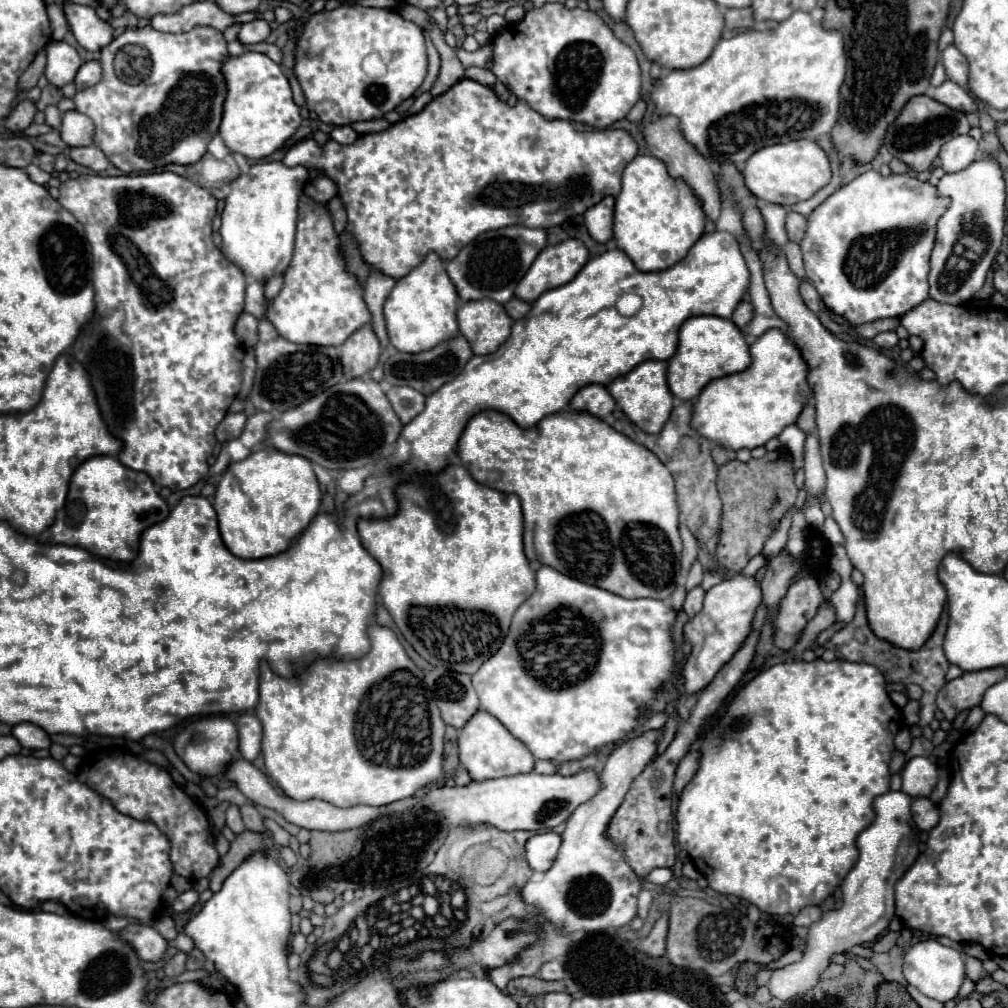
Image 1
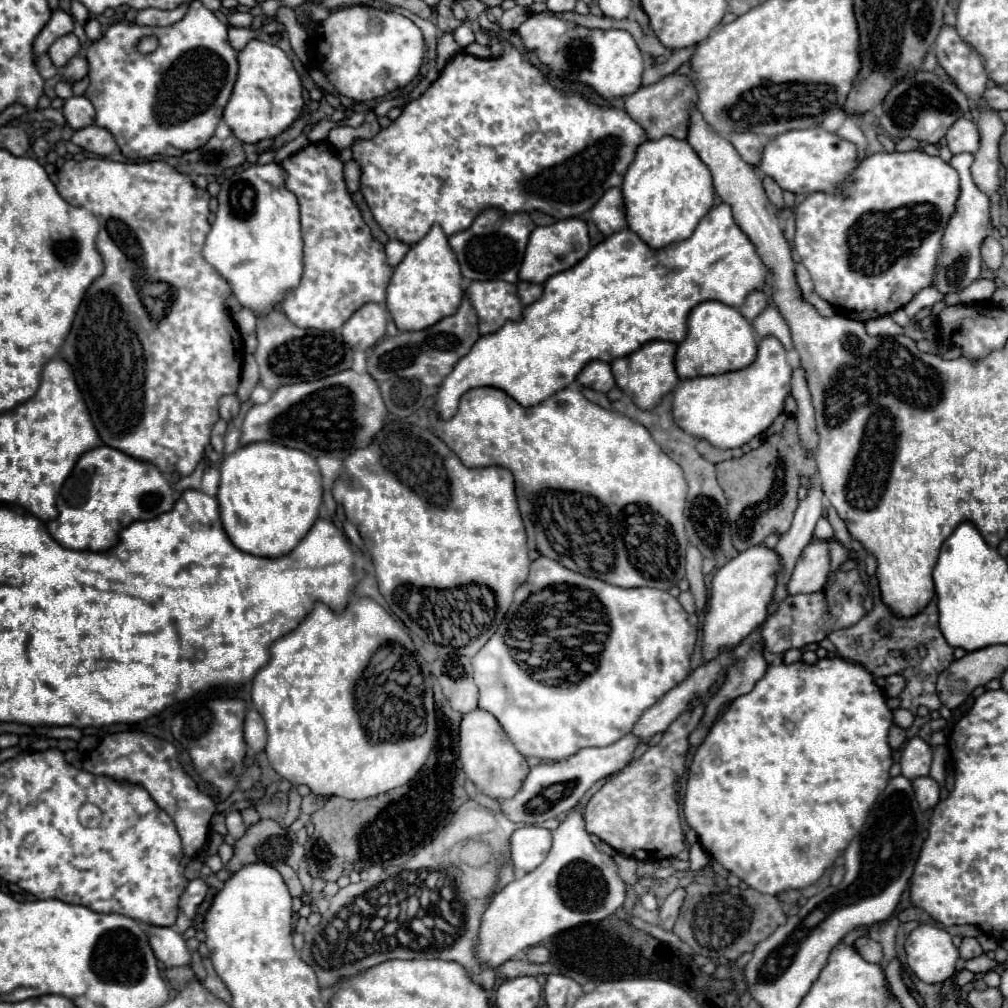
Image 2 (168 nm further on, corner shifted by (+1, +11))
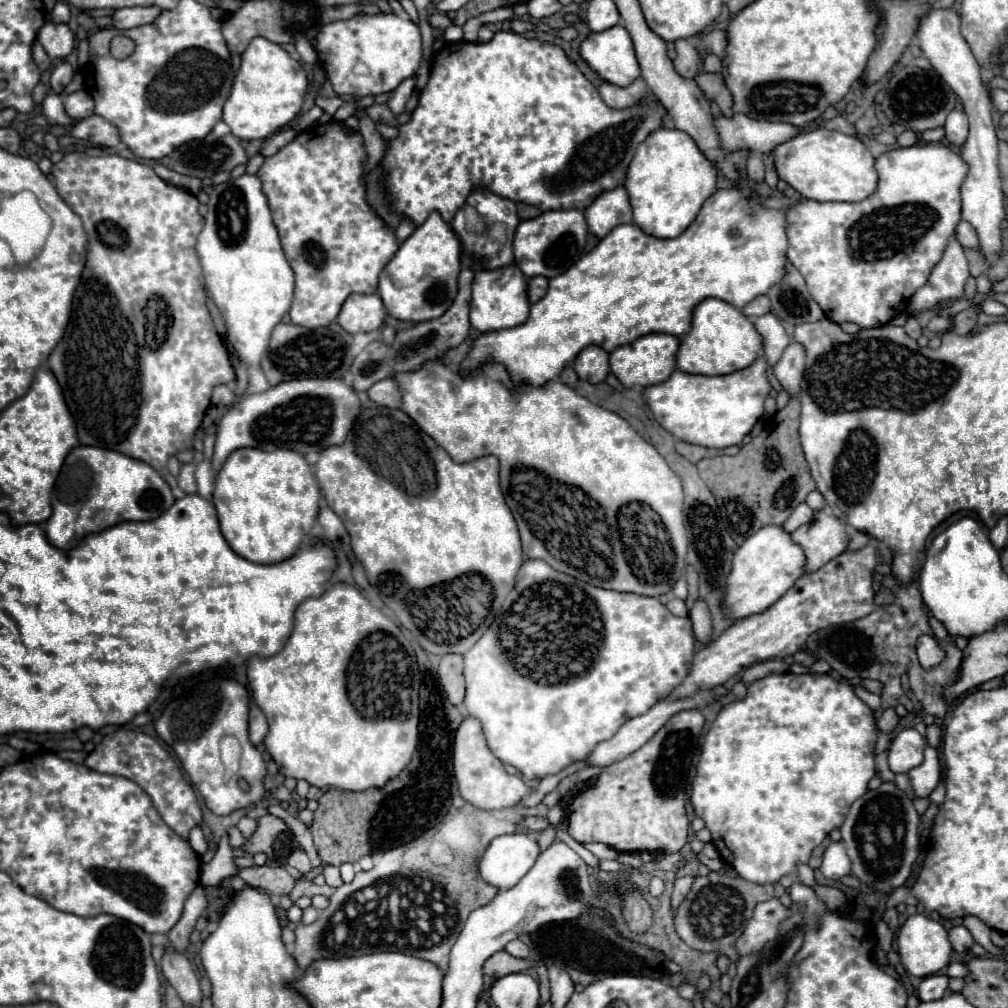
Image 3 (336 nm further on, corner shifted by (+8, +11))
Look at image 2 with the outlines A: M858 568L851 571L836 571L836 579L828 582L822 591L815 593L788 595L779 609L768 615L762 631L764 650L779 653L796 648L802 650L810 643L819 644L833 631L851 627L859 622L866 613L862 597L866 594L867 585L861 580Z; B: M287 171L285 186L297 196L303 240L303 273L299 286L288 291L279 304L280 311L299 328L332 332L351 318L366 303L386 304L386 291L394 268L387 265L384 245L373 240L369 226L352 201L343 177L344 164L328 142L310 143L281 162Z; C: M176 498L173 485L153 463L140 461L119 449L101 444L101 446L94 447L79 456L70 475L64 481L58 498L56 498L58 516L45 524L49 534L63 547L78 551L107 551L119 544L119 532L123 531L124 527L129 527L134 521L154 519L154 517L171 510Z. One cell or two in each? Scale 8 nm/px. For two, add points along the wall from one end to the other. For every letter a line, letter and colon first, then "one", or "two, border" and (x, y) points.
A: one
B: one
C: one

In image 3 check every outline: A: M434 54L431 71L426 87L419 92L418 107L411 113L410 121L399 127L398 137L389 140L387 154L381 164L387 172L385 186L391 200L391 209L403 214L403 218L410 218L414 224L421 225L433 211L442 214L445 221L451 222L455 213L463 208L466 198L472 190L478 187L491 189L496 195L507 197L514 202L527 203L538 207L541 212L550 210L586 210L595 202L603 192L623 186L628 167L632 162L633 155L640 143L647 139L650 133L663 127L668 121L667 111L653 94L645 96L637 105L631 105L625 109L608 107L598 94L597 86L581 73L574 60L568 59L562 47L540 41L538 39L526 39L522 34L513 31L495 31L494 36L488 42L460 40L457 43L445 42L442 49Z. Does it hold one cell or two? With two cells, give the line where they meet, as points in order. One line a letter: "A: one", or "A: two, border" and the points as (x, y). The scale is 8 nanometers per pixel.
A: one

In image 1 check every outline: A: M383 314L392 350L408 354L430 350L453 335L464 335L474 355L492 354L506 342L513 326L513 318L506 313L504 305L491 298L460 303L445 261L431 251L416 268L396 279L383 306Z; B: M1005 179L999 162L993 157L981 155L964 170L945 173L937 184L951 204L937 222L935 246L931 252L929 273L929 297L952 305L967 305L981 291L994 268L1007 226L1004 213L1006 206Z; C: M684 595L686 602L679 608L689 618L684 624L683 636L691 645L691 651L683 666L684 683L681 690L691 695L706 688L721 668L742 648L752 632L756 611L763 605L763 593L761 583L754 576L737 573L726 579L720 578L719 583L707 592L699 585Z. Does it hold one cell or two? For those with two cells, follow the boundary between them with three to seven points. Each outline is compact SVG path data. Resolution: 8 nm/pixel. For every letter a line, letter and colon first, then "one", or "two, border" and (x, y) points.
A: two, border (460, 303), (456, 313), (459, 334)
B: one
C: two, border (706, 592), (701, 608), (694, 617), (689, 619)

